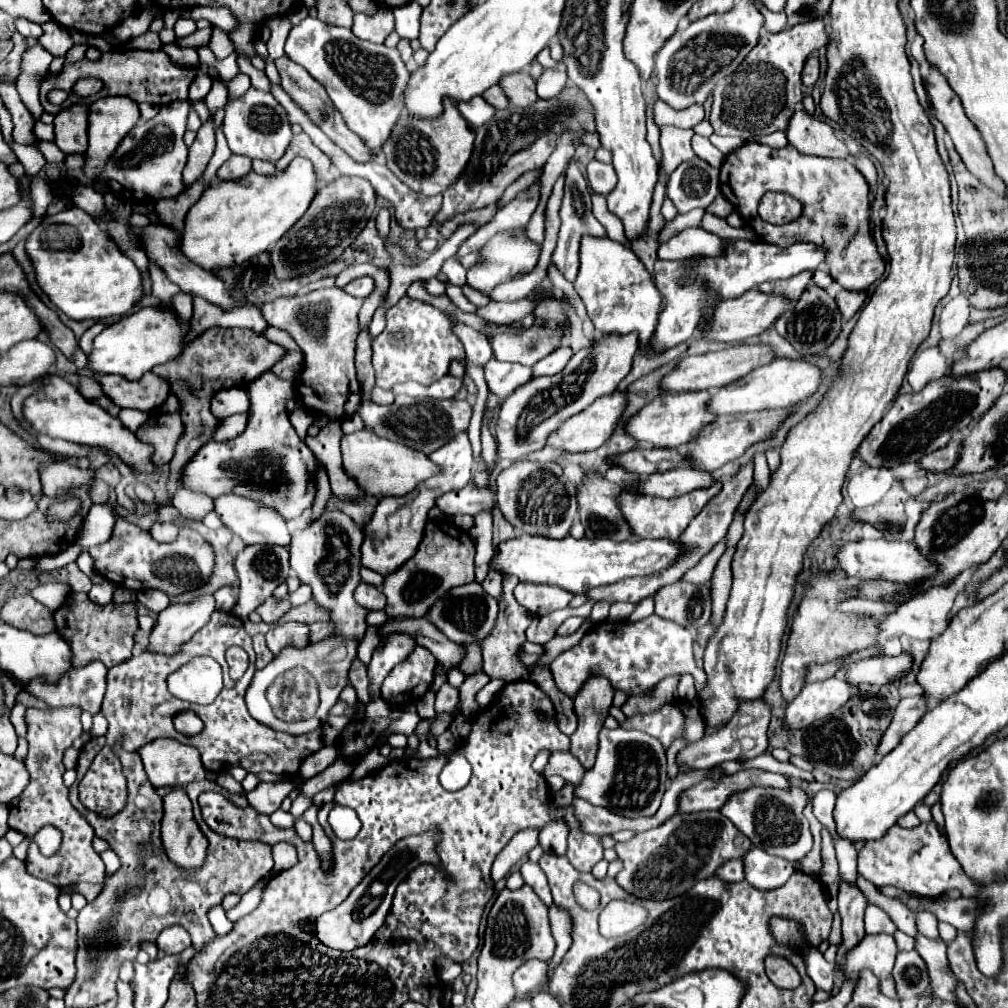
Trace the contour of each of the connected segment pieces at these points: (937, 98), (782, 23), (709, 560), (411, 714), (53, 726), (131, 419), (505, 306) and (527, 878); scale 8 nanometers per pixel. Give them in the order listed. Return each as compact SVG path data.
M930 66L928 74L924 76L924 86L926 86L926 92L928 92L928 96L930 96L930 104L932 104L932 108L934 108L934 116L944 124L944 128L946 128L946 132L950 134L950 138L952 138L952 142L954 142L954 146L956 146L956 152L962 156L966 168L968 168L976 178L980 178L988 188L992 188L998 196L1004 196L1002 182L998 182L998 180L994 178L994 170L992 170L992 166L990 166L990 156L986 154L986 146L984 146L984 142L982 142L982 136L978 136L978 130L974 128L974 124L972 124L972 122L968 120L968 116L964 114L964 108L962 108L962 104L960 104L960 98L950 90L950 84L946 82L946 78L944 78L936 68Z
M758 6L758 8L764 14L764 22L770 32L780 32L786 28L786 14L784 12L770 12L766 6Z
M718 542L718 544L712 548L710 554L706 554L692 570L688 570L688 572L684 574L684 578L686 578L688 582L706 582L706 580L712 576L712 570L714 570L718 558L722 556L722 552L724 552L724 542Z
M406 710L406 712L402 712L402 716L398 718L398 720L394 720L392 724L390 724L390 730L380 738L380 740L384 740L390 732L396 732L396 734L404 734L404 736L410 736L414 730L416 730L416 726L418 726L418 722L420 722L420 716L414 712L414 710Z
M64 706L64 708L28 708L26 710L26 726L28 726L28 758L26 768L32 776L30 786L24 788L20 798L10 804L10 828L22 832L24 836L34 836L44 826L54 826L62 832L62 844L54 856L44 858L36 842L30 842L26 868L32 876L48 880L50 884L64 888L80 882L104 882L104 862L92 848L94 830L92 826L76 812L76 808L68 800L68 788L62 782L64 764L62 756L72 746L74 738L82 734L80 724L80 706Z
M121 409L118 418L128 430L132 433L136 433L138 428L145 423L150 415L150 411L140 411L134 409Z
M530 294L522 300L516 300L516 302L488 302L488 306L484 308L478 308L478 314L494 324L506 324L506 322L516 322L516 320L522 320L526 314L532 312L532 308L536 306L534 304L536 296Z
M526 860L526 862L522 862L520 872L522 872L524 882L526 882L528 886L532 886L534 892L538 894L538 898L540 898L540 900L550 908L550 906L554 904L554 900L552 900L552 894L550 894L548 882L546 882L546 876L542 874L542 868L540 868L536 862Z

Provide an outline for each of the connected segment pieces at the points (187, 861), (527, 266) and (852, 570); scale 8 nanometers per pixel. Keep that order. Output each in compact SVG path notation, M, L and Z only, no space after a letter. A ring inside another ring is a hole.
M174 790L164 796L164 818L162 818L162 846L168 858L184 870L196 870L202 868L208 856L208 840L204 838L202 830L198 828L194 814L192 814L192 802L184 790Z
M522 228L518 230L510 230L510 232L502 232L502 234L496 234L482 250L480 254L484 256L484 262L476 268L470 268L468 270L468 284L472 288L476 288L478 292L490 296L490 292L498 286L498 284L504 284L504 282L510 282L514 280L516 276L526 276L534 270L534 266L538 264L538 252L532 248L534 244L526 242L526 238L522 236ZM492 246L500 246L496 252L492 252Z
M876 538L876 540L856 540L856 542L844 542L840 550L836 552L836 562L838 568L846 572L848 578L856 580L874 580L874 578L884 578L900 584L908 582L918 582L922 576L934 574L934 566L918 554L918 548L912 542L904 540L894 540L894 538Z

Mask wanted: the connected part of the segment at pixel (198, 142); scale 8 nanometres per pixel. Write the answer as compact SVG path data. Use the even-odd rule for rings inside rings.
M210 116L202 128L196 134L194 144L190 146L190 154L188 154L188 164L184 170L184 182L192 184L196 178L200 178L206 170L208 160L214 154L214 118Z

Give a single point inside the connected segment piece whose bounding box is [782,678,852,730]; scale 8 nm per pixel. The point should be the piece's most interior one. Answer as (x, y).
(816, 701)

